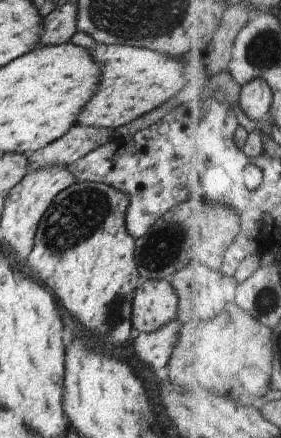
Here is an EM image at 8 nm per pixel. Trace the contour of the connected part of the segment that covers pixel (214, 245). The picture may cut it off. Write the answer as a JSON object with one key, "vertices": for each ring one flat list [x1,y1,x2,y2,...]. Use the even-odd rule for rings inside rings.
{"vertices":[[206,199,187,200,173,206,165,212,148,230,135,239,135,261,140,279,167,279,171,281,172,276,184,266,208,265,213,269,222,270,227,259,227,252,239,238,243,231,243,214,231,204]]}

